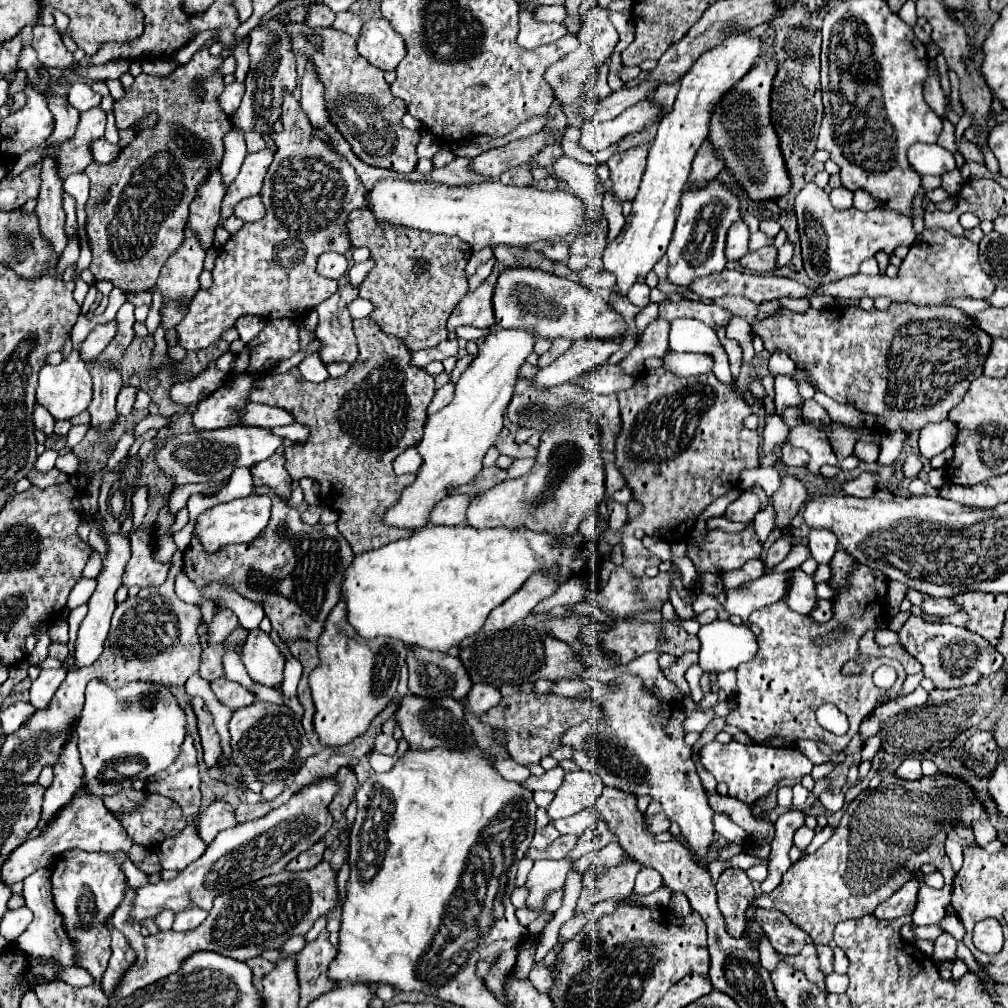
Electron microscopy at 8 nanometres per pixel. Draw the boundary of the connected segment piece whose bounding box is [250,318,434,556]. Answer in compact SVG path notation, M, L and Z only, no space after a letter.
M372 318L352 320L354 336L358 340L358 360L350 366L350 372L344 378L328 380L322 384L298 382L290 372L284 374L268 374L268 378L260 378L256 382L250 402L258 404L274 404L286 408L296 416L296 422L310 426L310 438L306 442L288 446L284 450L284 468L288 470L292 480L312 478L320 484L320 498L332 510L338 512L338 530L350 542L354 554L364 554L378 550L380 546L398 540L400 536L410 536L412 532L388 528L382 524L382 514L388 510L404 486L412 482L412 474L396 476L392 472L394 458L404 452L408 446L420 442L422 428L426 422L426 408L434 396L434 378L418 366L408 364L412 352L404 342L380 330L380 326Z

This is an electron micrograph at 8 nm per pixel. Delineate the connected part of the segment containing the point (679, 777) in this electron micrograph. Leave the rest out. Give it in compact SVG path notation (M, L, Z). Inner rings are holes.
M624 674L614 680L620 690L612 696L598 698L600 706L608 710L608 722L604 726L592 726L592 722L582 722L564 734L564 744L574 748L572 760L588 772L598 772L606 786L616 786L628 790L636 796L648 794L652 800L662 802L662 810L668 820L680 826L686 836L692 854L706 862L706 850L712 842L712 816L714 810L708 802L708 792L696 774L692 762L692 750L684 744L684 712L678 704L660 702L650 694L640 678Z

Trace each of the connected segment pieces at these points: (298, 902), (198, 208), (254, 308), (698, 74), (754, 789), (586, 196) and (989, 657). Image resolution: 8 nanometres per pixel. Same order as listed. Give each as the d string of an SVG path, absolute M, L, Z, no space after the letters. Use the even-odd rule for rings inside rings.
M320 862L310 870L284 870L226 894L218 894L208 918L194 930L166 930L158 932L156 936L142 936L140 930L136 930L136 924L128 922L128 906L132 904L132 894L136 894L136 890L128 886L128 898L112 914L112 926L128 938L128 944L136 952L136 964L132 966L132 970L128 970L128 974L124 974L124 982L120 982L116 990L116 998L134 994L136 990L152 982L168 978L170 974L178 972L182 968L182 962L196 952L206 950L246 962L248 958L256 958L266 950L278 950L288 938L304 936L320 916L326 916L328 910L336 906L338 898L336 874L332 872L328 862Z
M212 170L208 182L200 186L198 196L190 204L188 226L198 238L198 242L208 250L214 244L214 232L220 224L220 206L226 194L224 184L220 182L220 170Z
M284 90L282 96L282 124L284 130L272 136L278 150L260 190L266 216L260 222L244 224L244 228L232 234L230 242L224 244L212 270L214 284L208 290L200 290L196 294L188 314L176 326L178 342L186 350L198 350L214 344L226 328L232 328L234 322L246 314L256 314L262 318L300 318L314 310L320 300L332 296L338 288L336 280L328 280L316 274L316 260L324 252L334 250L346 254L352 248L346 232L346 220L352 210L366 206L366 188L346 158L334 150L328 150L328 146L324 146L324 142L318 138L312 138L312 124L302 112L300 102L288 90Z
M746 32L728 36L720 46L708 50L694 62L688 74L682 78L680 92L676 96L672 112L668 112L660 126L658 134L648 152L648 166L642 176L640 190L634 198L634 208L626 218L620 234L606 246L602 262L604 268L616 276L614 296L626 296L628 290L638 282L640 276L646 276L654 264L666 254L666 248L672 240L676 226L676 212L682 192L692 170L692 160L710 132L712 110L722 102L722 98L744 78L756 58L760 56L760 38L748 38Z
M712 740L700 748L700 760L704 768L718 780L728 784L728 794L746 802L752 806L756 800L764 798L782 778L802 778L804 774L810 774L814 768L814 762L796 746L794 748L770 748L770 746L758 746L758 744L720 744L718 740Z
M562 156L554 162L556 178L564 180L572 194L580 196L586 206L586 216L598 220L603 216L604 184L598 178L594 166L580 164L568 156Z
M910 616L898 634L902 646L916 656L916 660L924 666L924 676L928 676L936 688L976 684L980 678L998 672L1004 664L1004 656L996 650L996 646L986 642L980 634L952 624L928 624L918 616Z

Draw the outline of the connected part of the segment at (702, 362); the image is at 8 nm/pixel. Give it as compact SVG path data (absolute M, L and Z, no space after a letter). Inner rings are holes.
M666 350L662 356L664 368L676 376L700 376L708 374L714 368L714 356L710 354L696 354L696 352L674 352Z

